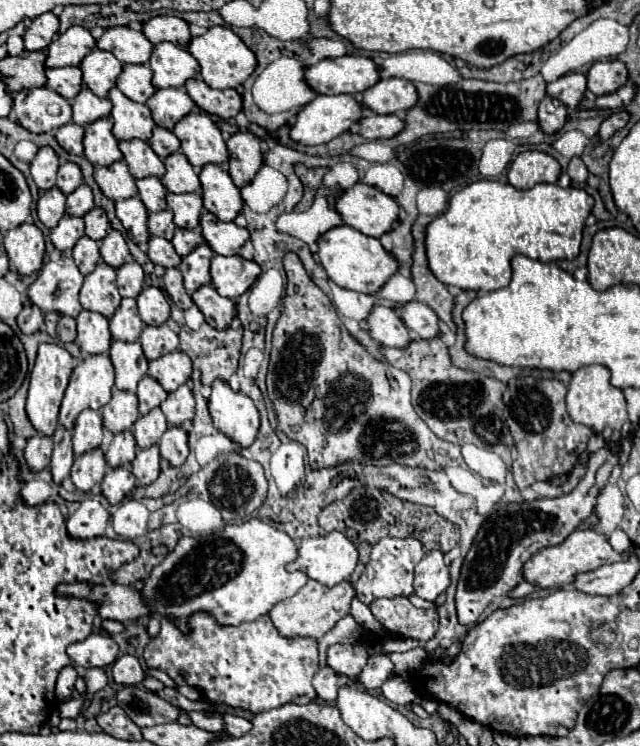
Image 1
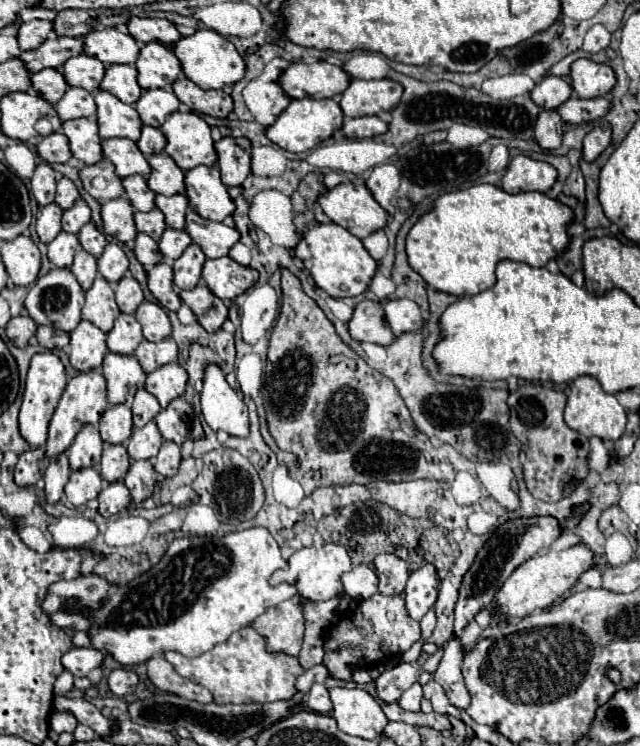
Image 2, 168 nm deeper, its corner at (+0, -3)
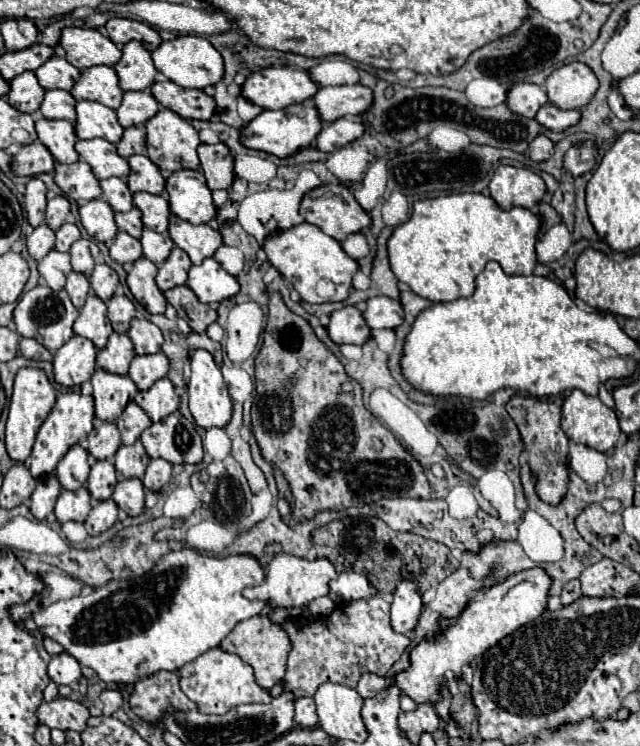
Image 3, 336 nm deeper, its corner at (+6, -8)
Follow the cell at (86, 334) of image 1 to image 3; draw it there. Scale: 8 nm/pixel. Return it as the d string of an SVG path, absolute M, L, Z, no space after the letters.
M72 336L54 352L54 378L58 384L74 388L90 380L96 370L96 346L82 336Z

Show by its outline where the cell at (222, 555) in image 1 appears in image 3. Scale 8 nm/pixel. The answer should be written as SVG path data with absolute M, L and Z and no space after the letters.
M180 548L164 554L158 564L140 578L118 582L112 580L104 588L84 592L76 598L58 600L38 610L32 618L38 624L38 630L42 630L42 636L60 642L68 654L72 654L80 664L90 666L106 684L134 684L158 670L178 670L210 648L220 646L220 642L238 622L260 614L268 602L246 600L242 590L262 584L264 578L266 570L252 554L230 554L216 558L194 548Z

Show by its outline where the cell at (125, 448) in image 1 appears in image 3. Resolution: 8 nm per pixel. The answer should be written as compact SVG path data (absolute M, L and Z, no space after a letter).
M96 460L88 476L88 490L96 500L106 500L112 496L118 482L118 472L112 460Z

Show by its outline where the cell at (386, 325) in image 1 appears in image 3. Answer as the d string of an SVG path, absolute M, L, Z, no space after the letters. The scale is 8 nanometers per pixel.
M344 306L332 312L326 330L336 344L366 344L370 340L370 328L356 306Z

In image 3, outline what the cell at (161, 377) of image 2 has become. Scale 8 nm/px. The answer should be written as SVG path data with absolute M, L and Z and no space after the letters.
M160 378L152 384L152 388L136 394L136 404L150 416L152 422L162 420L164 416L178 410L178 394L174 390L174 384L168 378Z

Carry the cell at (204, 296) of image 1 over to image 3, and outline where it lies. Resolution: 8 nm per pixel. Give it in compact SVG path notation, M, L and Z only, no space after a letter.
M184 284L166 290L164 296L166 296L168 304L172 304L176 308L178 316L184 318L190 324L190 328L198 334L206 332L206 328L218 320L216 310L212 310L208 304L202 304L196 298L196 294Z

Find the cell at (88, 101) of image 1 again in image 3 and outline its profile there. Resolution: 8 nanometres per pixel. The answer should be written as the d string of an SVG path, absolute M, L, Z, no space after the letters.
M46 90L40 112L48 120L76 122L76 98L66 90Z

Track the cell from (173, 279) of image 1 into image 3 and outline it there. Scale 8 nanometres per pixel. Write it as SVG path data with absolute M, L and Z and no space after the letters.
M148 258L136 260L134 268L128 272L128 288L150 314L164 314L168 302L156 286L156 272L156 264L152 264Z

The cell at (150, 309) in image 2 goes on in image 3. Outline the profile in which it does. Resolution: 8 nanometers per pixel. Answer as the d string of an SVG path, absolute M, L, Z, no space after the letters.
M134 318L130 322L128 336L134 342L136 354L154 354L160 350L162 342L164 342L160 328L146 318Z

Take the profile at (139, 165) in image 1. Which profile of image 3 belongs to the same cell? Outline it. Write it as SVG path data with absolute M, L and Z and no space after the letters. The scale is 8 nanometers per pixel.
M92 138L92 140L78 140L76 152L80 158L84 158L98 180L106 180L112 176L126 178L130 174L130 164L126 158L118 156L116 146L104 138Z

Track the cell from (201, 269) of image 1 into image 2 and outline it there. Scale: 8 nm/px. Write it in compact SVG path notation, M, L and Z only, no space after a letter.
M196 243L188 245L184 249L184 253L172 265L172 269L174 269L174 287L194 289L198 285L204 261L206 261L206 255L202 253L202 249Z

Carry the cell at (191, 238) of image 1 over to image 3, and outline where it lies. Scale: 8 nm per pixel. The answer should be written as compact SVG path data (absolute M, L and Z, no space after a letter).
M148 228L142 232L140 242L142 242L144 256L148 260L152 260L154 264L162 264L170 256L170 252L174 248L174 242L172 242L172 238L168 234L158 234L158 232L152 232Z

